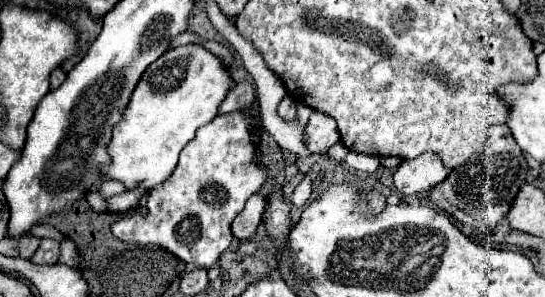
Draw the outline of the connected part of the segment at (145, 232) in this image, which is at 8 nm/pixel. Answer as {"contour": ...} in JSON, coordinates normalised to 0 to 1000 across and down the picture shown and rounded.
{"contour":[[[420,377],[420,384],[391,397],[383,418],[361,438],[361,458],[332,505],[328,552],[321,579],[314,586],[314,599],[273,646],[270,721],[226,727],[222,741],[207,747],[204,781],[226,815],[259,822],[259,828],[266,822],[295,828],[347,889],[358,889],[372,909],[387,909],[391,896],[398,896],[402,862],[428,815],[428,781],[424,781],[428,734],[446,707],[453,667],[468,653],[490,606],[494,606],[490,572],[483,572],[468,545],[461,391],[450,377]]]}

